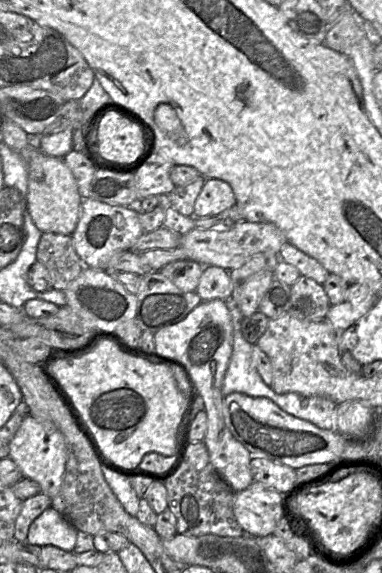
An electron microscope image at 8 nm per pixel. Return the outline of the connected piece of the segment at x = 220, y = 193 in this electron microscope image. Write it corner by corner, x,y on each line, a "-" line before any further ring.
206,179
194,205
194,218
215,216
234,206
236,198
231,186
218,179

